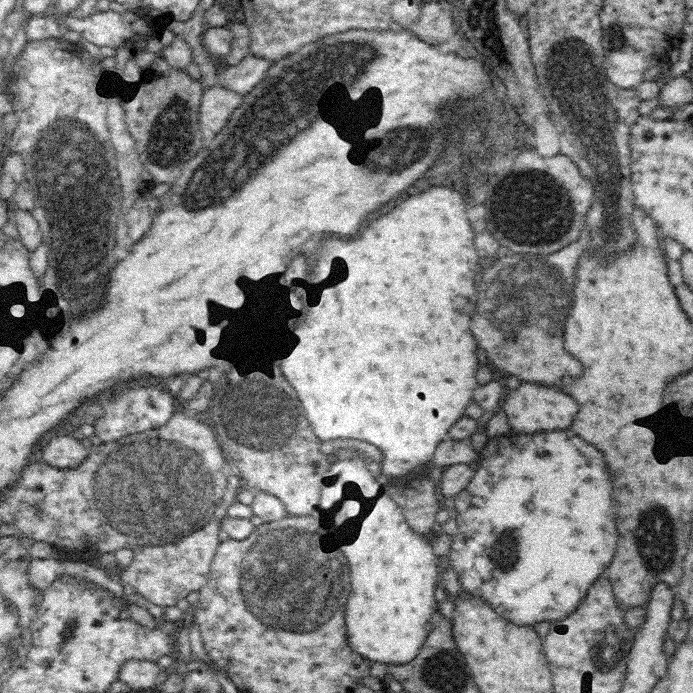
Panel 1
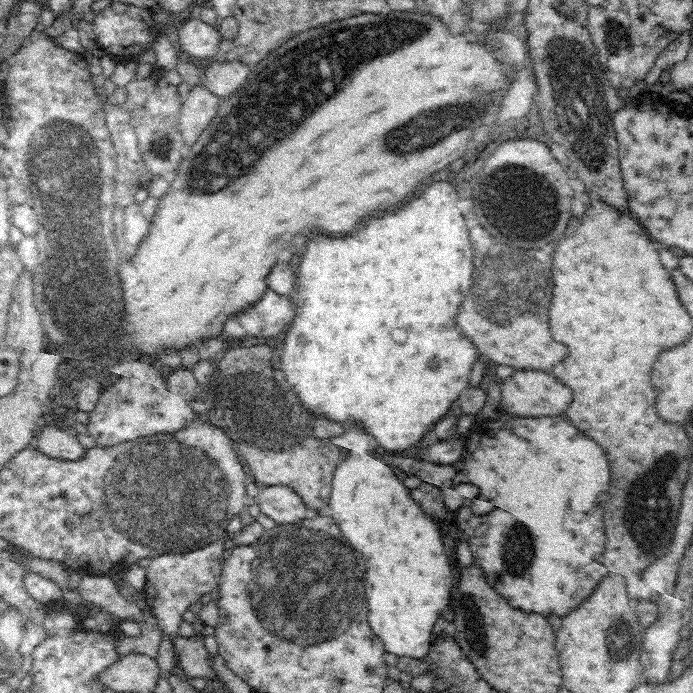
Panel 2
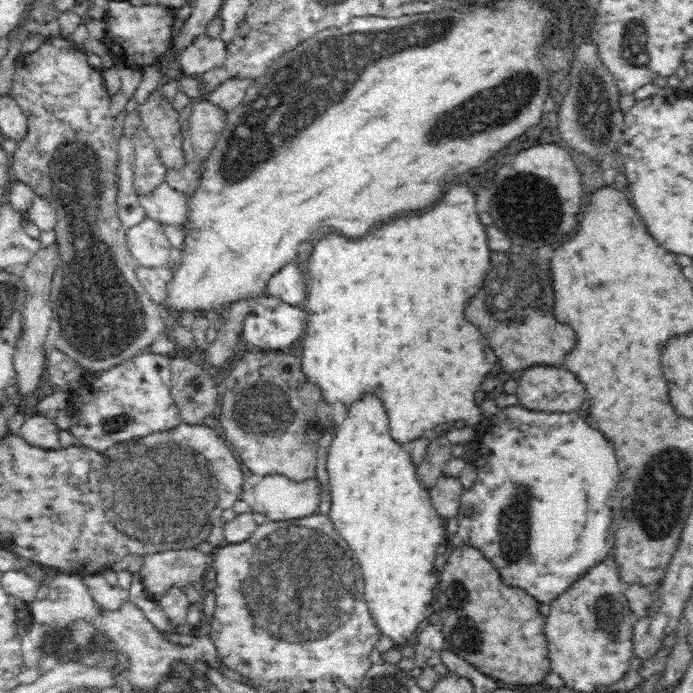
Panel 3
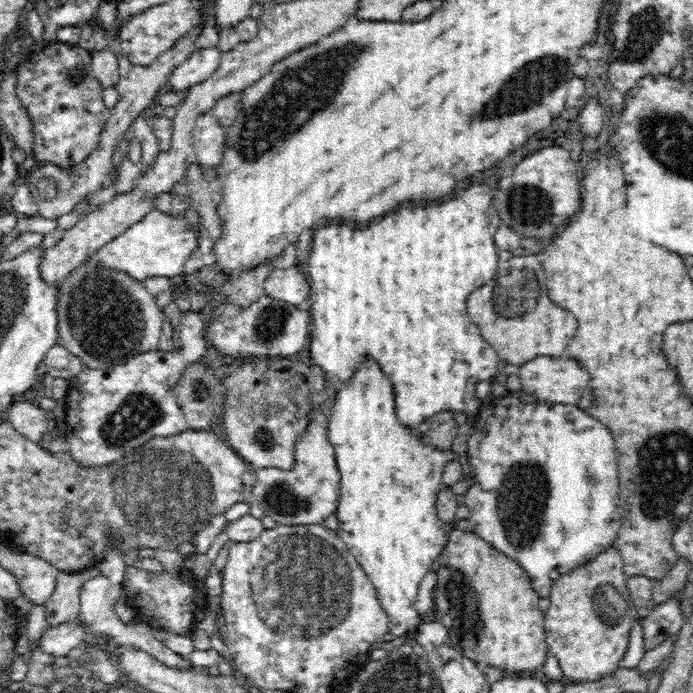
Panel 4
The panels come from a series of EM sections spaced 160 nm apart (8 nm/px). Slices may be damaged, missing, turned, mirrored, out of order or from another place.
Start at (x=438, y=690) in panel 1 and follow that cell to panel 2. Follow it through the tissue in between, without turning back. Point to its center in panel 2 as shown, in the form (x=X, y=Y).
(x=453, y=673)

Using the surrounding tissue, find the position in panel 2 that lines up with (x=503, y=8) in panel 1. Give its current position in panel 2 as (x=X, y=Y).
(x=493, y=4)

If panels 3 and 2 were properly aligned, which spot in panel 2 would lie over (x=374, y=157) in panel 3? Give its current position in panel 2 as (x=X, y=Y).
(x=364, y=153)

